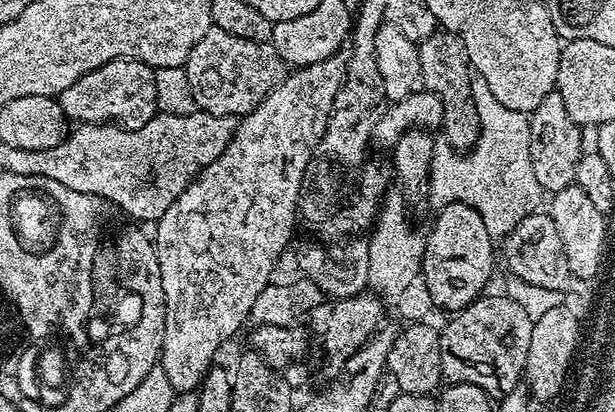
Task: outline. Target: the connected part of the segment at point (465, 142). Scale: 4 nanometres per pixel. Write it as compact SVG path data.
M437 30L434 34L430 34L430 38L419 41L418 62L422 62L424 88L441 99L442 110L444 111L442 135L444 134L445 138L448 139L445 140L447 147L453 150L471 150L475 148L476 139L480 137L480 119L472 97L474 69L468 63L468 51L464 49L464 43L452 32Z

